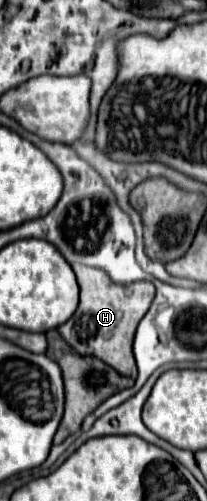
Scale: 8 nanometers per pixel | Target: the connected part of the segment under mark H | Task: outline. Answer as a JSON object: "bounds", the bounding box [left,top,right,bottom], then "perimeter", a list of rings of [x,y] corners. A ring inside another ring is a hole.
{"bounds":[58,264,154,378],"perimeter":[[[72,264],[72,268],[76,272],[80,286],[80,304],[78,310],[72,314],[72,318],[58,328],[58,332],[76,352],[84,356],[96,356],[114,370],[118,370],[122,376],[136,378],[132,340],[138,322],[144,318],[154,300],[154,284],[132,282],[128,286],[122,286],[114,284],[110,276],[106,276],[106,272],[98,268],[84,264]]]}

